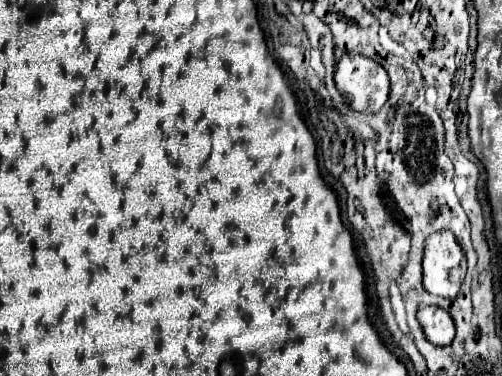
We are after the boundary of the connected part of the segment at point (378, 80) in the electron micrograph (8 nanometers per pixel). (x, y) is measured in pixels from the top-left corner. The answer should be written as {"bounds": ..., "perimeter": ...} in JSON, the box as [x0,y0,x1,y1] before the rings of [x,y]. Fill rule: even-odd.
{"bounds":[334,52,390,112],"perimeter":[[[346,52],[334,62],[334,82],[348,108],[356,112],[378,112],[390,94],[386,70],[356,52]]]}

